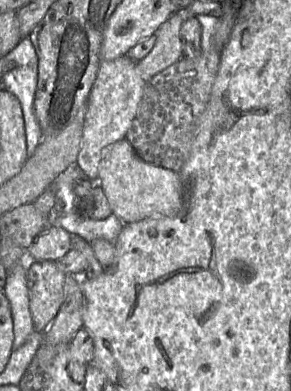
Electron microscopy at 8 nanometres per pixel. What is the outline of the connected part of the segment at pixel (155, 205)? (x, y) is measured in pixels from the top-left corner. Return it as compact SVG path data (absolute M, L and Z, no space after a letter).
M126 138L102 150L98 180L112 213L124 224L154 216L173 217L182 211L184 185L180 173L146 163Z

